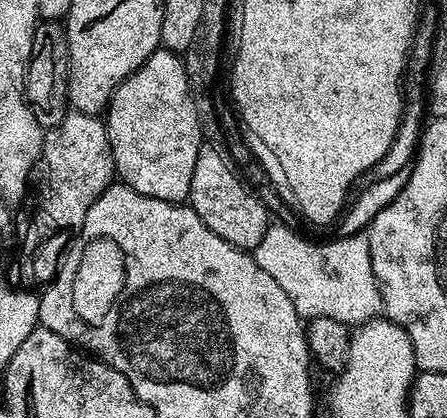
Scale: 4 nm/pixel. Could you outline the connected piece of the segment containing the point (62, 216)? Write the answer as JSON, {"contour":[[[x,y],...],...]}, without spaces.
{"contour":[[[68,110],[67,116],[44,134],[41,163],[44,168],[47,166],[45,184],[54,190],[54,198],[47,203],[54,226],[82,228],[93,201],[97,201],[116,178],[106,122],[98,115]]]}

